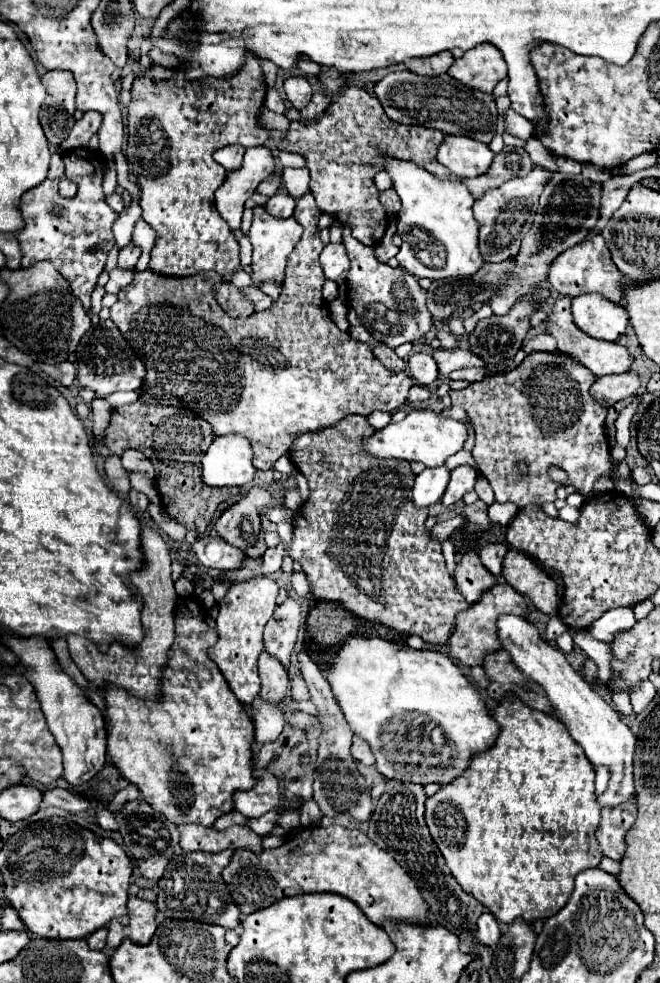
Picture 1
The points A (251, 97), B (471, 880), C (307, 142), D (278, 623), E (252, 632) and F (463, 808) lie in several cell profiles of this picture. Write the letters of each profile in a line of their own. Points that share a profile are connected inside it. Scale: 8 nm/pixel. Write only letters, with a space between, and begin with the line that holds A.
A
B F
C
D
E

